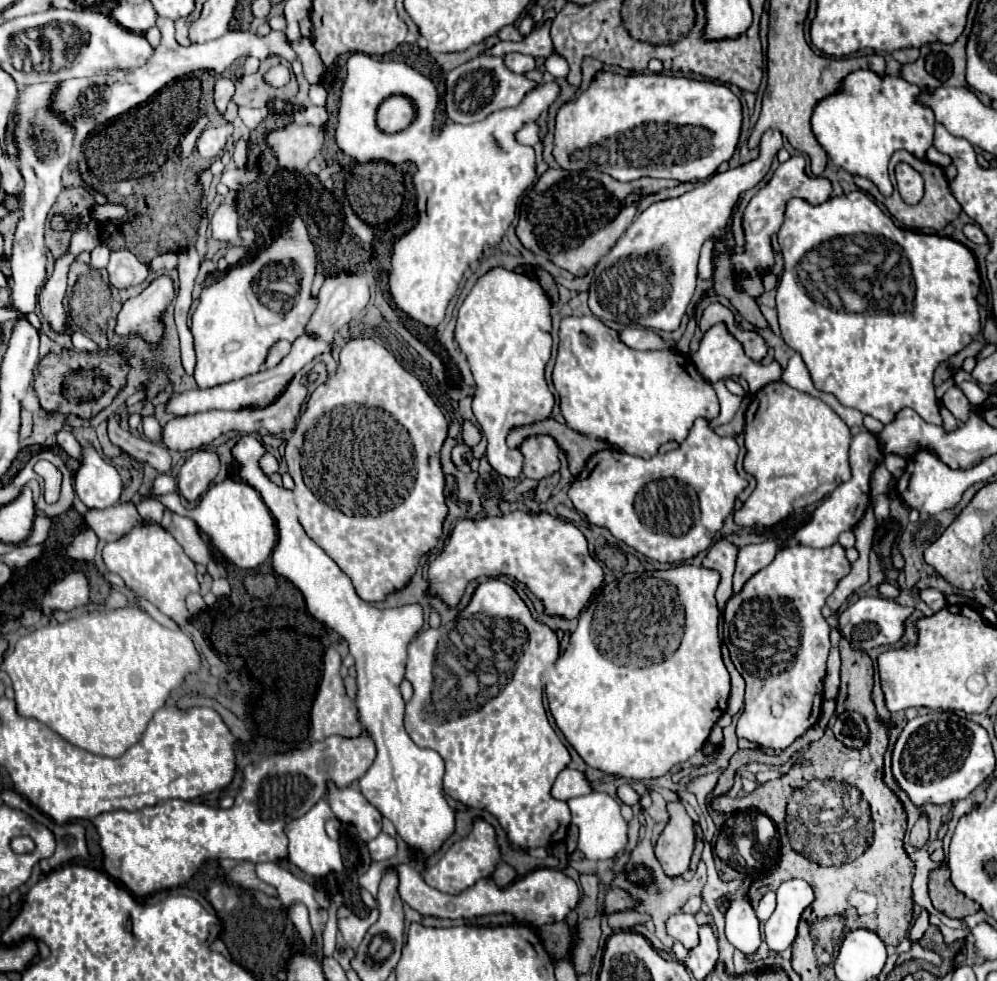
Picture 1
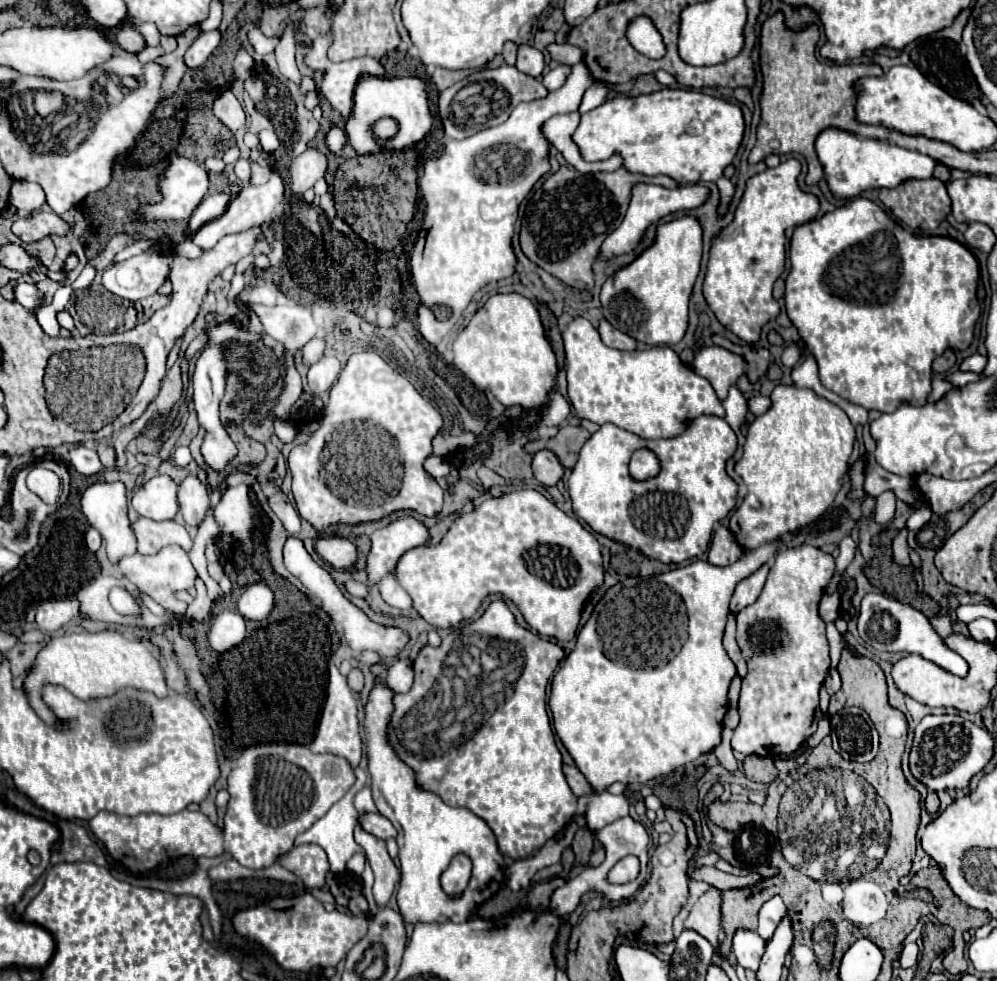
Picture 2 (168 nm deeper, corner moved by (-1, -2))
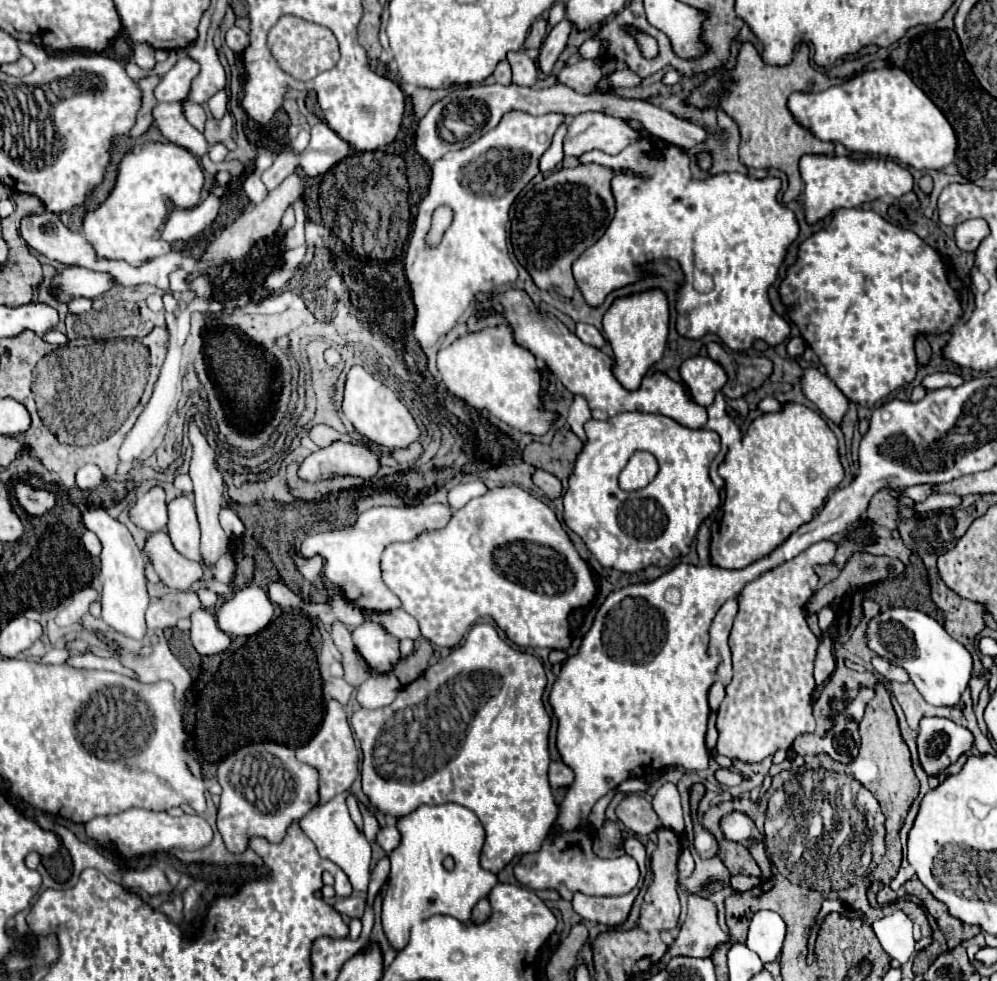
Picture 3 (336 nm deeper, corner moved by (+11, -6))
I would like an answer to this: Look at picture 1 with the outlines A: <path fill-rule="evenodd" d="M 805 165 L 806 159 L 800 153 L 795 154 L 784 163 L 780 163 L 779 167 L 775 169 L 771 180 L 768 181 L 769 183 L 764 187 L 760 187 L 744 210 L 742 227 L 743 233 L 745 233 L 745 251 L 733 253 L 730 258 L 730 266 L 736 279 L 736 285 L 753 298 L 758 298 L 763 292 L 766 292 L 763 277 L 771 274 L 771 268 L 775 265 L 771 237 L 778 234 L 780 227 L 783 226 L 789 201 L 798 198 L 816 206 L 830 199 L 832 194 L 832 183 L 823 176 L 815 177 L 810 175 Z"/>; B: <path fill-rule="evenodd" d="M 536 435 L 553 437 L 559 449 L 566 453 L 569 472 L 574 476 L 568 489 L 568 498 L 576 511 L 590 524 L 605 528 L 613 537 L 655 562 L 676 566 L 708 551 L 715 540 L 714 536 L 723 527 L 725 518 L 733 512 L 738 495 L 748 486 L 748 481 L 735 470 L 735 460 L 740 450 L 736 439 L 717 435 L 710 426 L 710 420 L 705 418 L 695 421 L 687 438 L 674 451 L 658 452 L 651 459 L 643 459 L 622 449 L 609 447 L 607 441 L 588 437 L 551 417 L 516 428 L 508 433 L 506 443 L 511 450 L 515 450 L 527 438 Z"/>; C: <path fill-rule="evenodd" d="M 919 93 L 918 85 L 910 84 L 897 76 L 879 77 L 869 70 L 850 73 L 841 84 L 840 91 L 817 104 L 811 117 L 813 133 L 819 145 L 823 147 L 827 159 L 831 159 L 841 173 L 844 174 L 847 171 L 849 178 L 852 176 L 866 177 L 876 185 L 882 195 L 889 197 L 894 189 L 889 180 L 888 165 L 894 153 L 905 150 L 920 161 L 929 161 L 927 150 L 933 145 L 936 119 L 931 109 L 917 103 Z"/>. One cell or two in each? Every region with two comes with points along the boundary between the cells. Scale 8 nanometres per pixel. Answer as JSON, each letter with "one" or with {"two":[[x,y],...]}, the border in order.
{"A":"one","B":{"two":[[608,447],[597,450],[574,476]]},"C":"one"}

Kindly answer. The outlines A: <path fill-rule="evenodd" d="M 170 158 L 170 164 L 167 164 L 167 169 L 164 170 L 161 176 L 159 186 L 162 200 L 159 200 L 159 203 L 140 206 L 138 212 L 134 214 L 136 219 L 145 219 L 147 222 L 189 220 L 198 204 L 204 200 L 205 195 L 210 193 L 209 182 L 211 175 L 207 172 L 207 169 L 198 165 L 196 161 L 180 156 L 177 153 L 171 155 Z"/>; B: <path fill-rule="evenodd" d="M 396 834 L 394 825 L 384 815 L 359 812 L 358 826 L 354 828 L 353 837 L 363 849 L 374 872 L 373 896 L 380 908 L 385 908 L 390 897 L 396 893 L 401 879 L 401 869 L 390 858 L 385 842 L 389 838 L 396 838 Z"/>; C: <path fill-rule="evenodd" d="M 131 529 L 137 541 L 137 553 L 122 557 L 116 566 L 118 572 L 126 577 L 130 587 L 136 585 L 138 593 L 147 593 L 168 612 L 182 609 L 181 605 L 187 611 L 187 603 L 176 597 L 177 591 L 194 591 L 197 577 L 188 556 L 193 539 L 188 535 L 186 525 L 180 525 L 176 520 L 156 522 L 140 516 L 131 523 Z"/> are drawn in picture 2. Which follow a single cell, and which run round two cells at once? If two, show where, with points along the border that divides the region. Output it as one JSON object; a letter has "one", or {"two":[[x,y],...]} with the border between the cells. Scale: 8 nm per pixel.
{"A":"one","B":{"two":[[358,826],[371,833],[384,840]]},"C":{"two":[[137,552],[153,554],[167,545],[178,545],[188,552]]}}

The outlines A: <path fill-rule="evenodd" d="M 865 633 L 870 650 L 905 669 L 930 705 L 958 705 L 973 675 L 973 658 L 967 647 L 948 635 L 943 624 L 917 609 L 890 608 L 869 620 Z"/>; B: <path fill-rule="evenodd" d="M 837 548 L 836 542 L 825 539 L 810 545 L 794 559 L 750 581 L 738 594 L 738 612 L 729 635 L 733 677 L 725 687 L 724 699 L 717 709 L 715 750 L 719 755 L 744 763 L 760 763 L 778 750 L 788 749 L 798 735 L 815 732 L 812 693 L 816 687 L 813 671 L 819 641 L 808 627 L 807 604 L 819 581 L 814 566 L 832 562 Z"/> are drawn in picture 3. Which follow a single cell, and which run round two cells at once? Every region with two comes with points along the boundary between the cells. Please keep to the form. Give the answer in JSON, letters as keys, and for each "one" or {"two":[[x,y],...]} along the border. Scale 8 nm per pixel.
{"A":"one","B":"one"}

